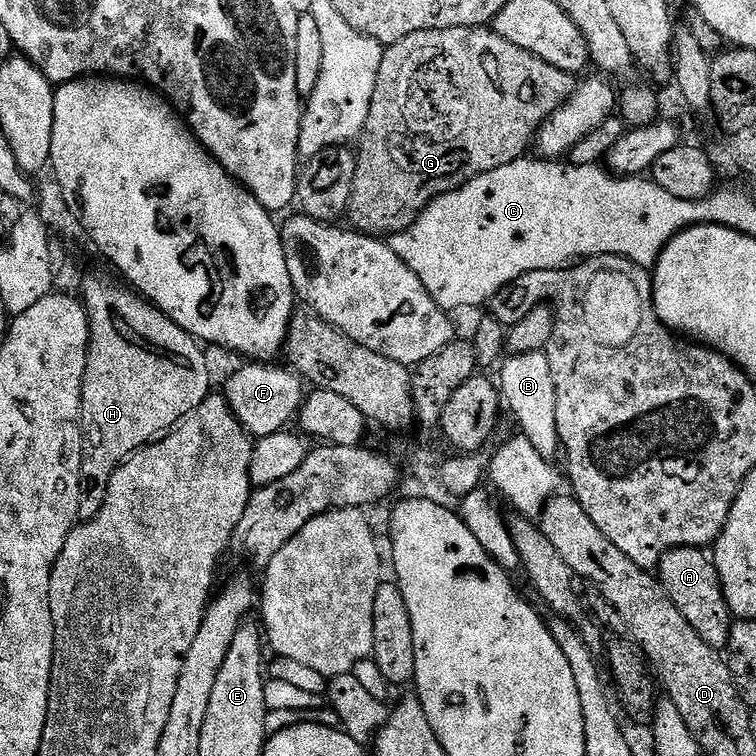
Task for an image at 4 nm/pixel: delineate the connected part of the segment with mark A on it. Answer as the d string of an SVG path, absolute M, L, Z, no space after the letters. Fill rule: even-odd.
M675 548L660 560L658 579L670 602L678 606L682 618L686 618L686 622L694 628L694 634L698 634L698 638L702 638L702 642L706 642L711 648L727 649L728 635L734 617L724 600L720 575L716 573L715 559L707 551L699 548Z

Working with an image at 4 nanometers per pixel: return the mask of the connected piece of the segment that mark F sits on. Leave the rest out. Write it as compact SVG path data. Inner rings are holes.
M248 362L245 365L245 368L237 367L228 383L223 385L222 395L230 410L253 438L285 431L288 423L297 419L300 406L304 403L306 388L301 377L287 367L272 368L276 366L268 362Z

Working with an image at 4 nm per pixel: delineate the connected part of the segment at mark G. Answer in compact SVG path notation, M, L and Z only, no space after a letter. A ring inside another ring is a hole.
M488 26L419 32L418 34L410 34L402 42L387 45L384 49L382 66L378 70L378 82L374 86L374 98L370 98L370 114L366 118L364 135L358 141L356 173L354 174L354 186L352 187L352 197L348 203L346 220L352 223L349 225L355 231L362 232L366 236L391 238L400 232L405 232L420 217L421 212L427 208L428 204L440 196L444 196L448 192L457 192L459 188L470 183L476 176L493 172L498 170L500 166L506 166L510 162L521 159L527 153L524 151L528 147L530 149L533 147L536 137L540 134L540 129L577 91L578 80L573 73L558 70L534 54L514 46L514 42L506 42L506 38L502 38Z

